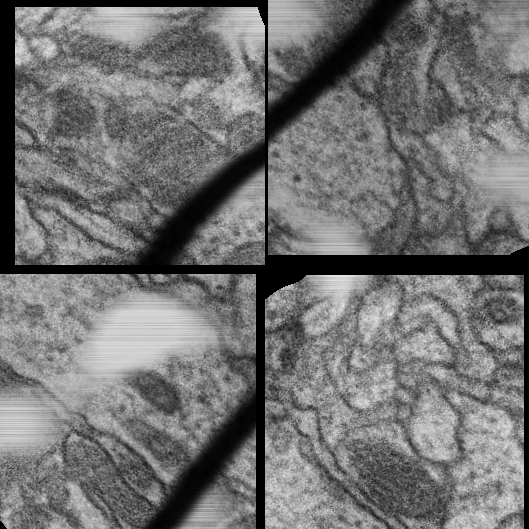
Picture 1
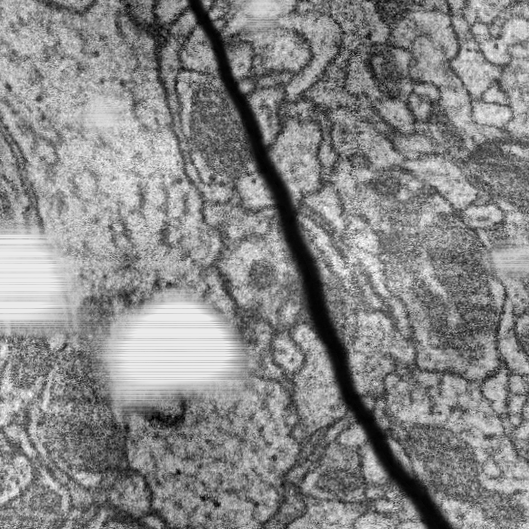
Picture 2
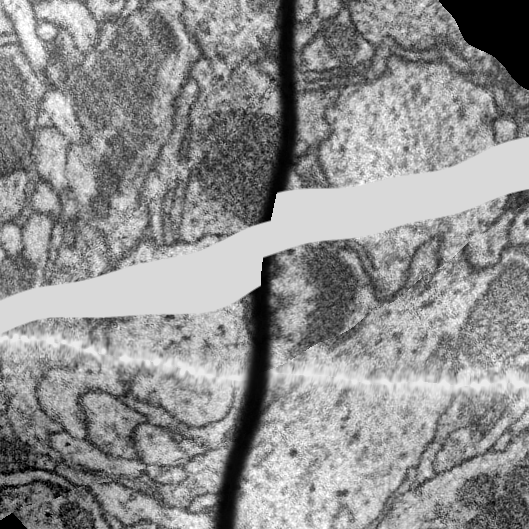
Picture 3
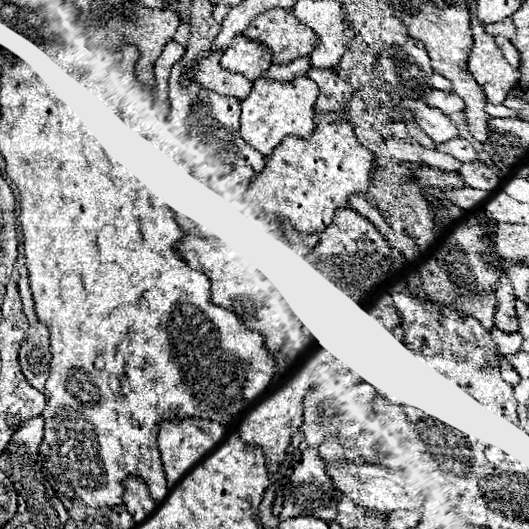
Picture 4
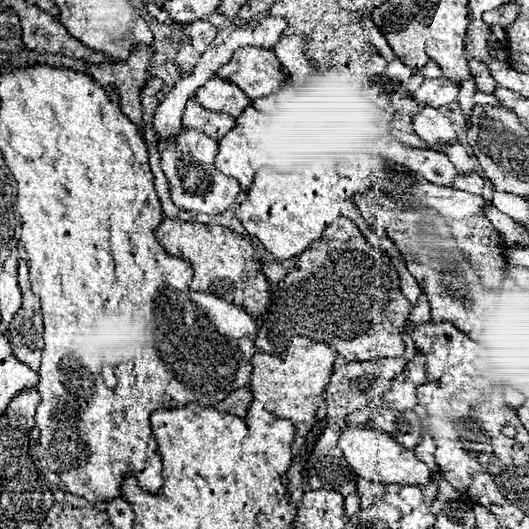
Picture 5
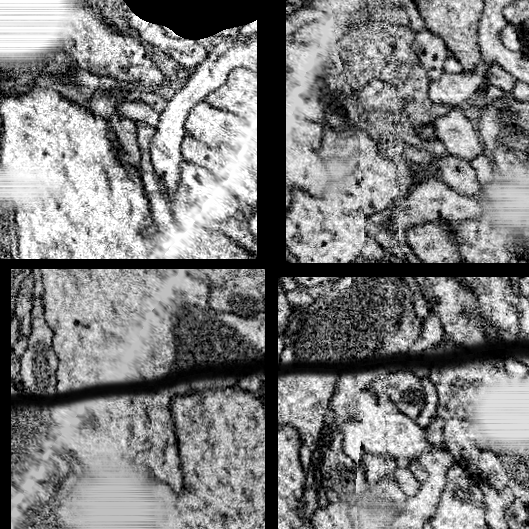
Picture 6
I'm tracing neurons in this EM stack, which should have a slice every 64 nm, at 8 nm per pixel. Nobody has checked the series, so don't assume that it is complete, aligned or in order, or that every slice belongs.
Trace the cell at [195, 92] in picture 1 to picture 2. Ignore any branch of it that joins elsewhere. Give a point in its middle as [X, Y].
[478, 218]

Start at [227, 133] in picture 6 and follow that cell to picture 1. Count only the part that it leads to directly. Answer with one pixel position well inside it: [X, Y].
[368, 391]

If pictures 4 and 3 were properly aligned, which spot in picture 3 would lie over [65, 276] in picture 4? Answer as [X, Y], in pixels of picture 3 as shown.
[388, 442]

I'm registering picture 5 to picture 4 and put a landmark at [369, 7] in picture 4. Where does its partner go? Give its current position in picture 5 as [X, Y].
[353, 31]

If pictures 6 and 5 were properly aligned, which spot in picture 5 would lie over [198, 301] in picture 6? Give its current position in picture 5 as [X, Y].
[174, 281]

